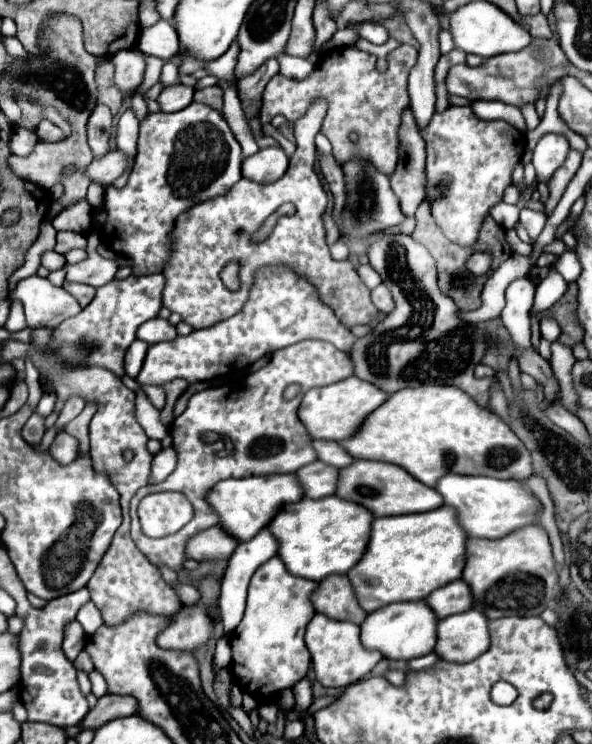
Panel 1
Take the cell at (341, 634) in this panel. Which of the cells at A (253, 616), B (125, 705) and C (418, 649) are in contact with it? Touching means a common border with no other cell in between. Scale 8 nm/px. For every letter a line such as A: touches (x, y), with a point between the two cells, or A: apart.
A: touches (304, 639)
B: apart
C: touches (365, 646)

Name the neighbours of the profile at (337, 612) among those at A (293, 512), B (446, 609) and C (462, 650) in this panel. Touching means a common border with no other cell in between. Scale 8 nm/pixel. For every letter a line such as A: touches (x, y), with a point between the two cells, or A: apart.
A: touches (331, 574)
B: apart
C: apart

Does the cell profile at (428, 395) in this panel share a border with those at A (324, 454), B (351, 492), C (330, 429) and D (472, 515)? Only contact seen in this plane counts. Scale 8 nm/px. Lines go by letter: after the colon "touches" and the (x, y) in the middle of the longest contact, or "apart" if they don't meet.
A: touches (345, 450)
B: touches (399, 467)
C: touches (363, 418)
D: touches (478, 475)

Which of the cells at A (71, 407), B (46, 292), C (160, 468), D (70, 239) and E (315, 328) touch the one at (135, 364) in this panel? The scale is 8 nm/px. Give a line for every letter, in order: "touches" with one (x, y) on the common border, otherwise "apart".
A: apart
B: apart
C: apart
D: apart
E: touches (143, 361)

